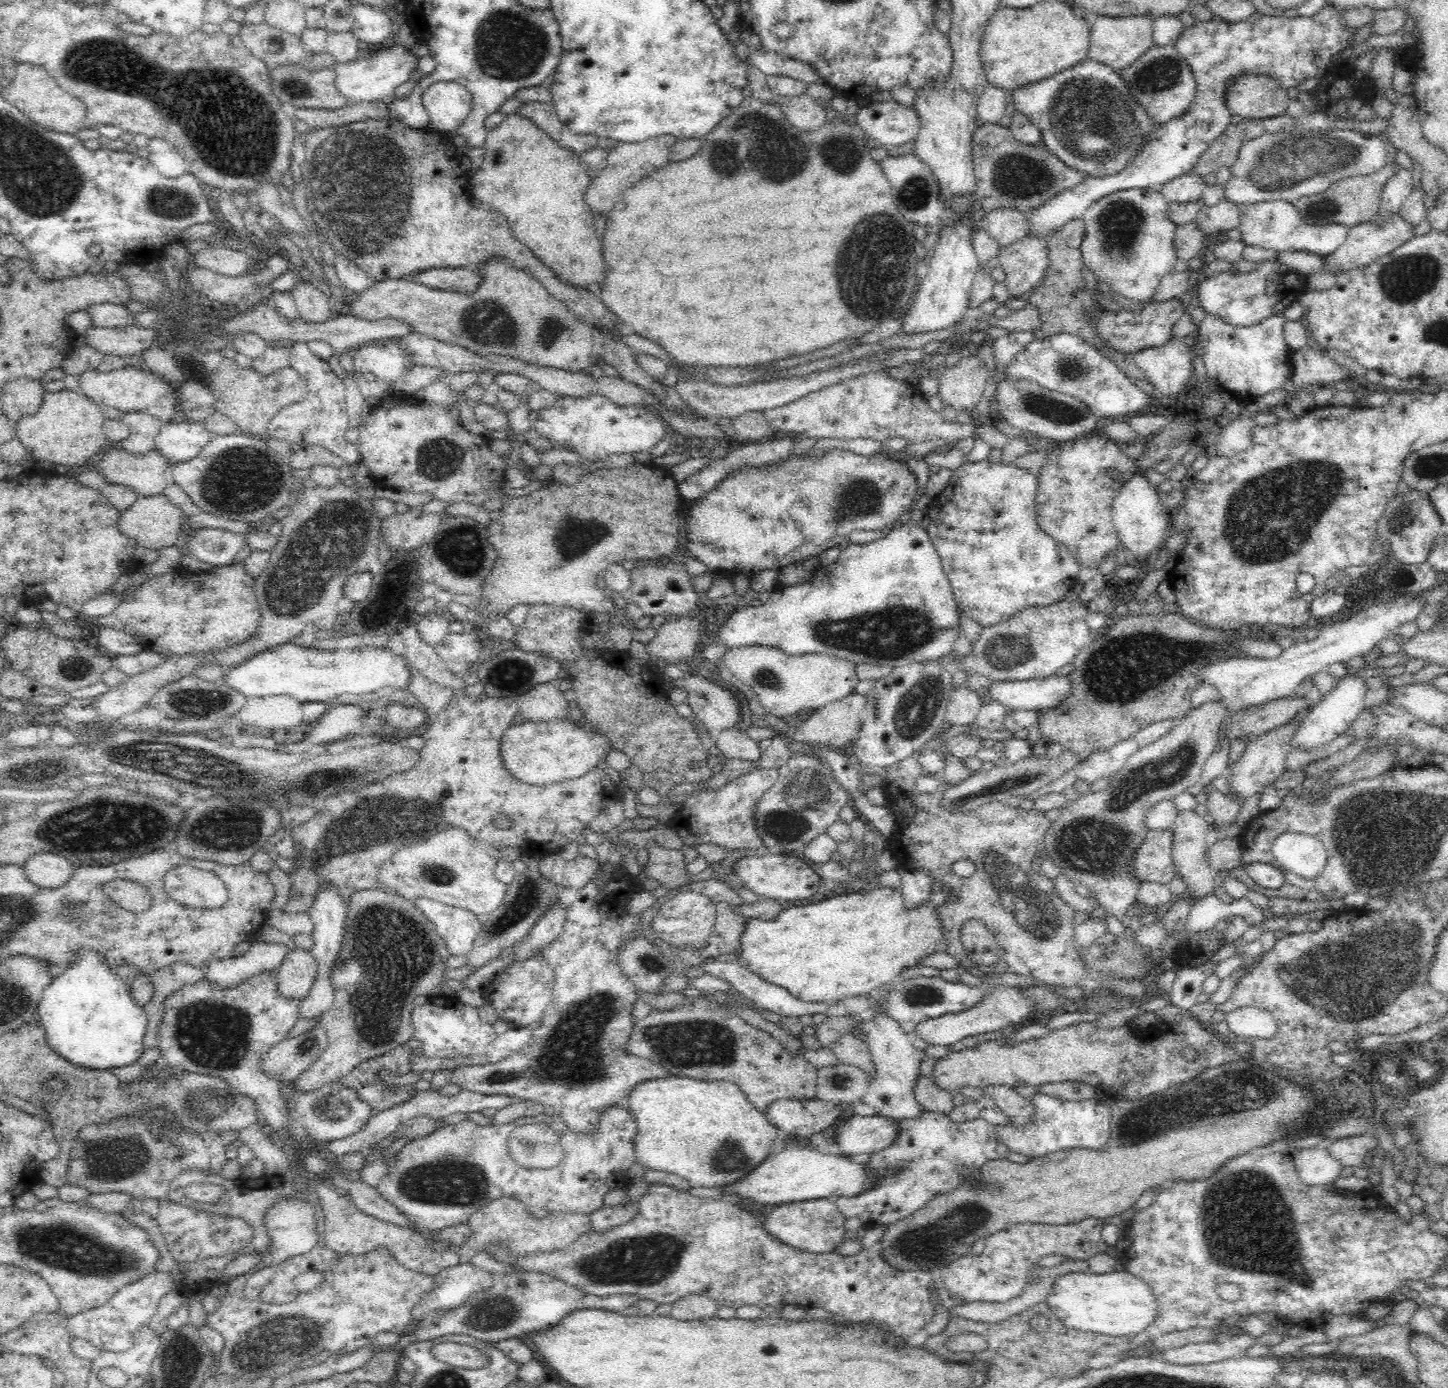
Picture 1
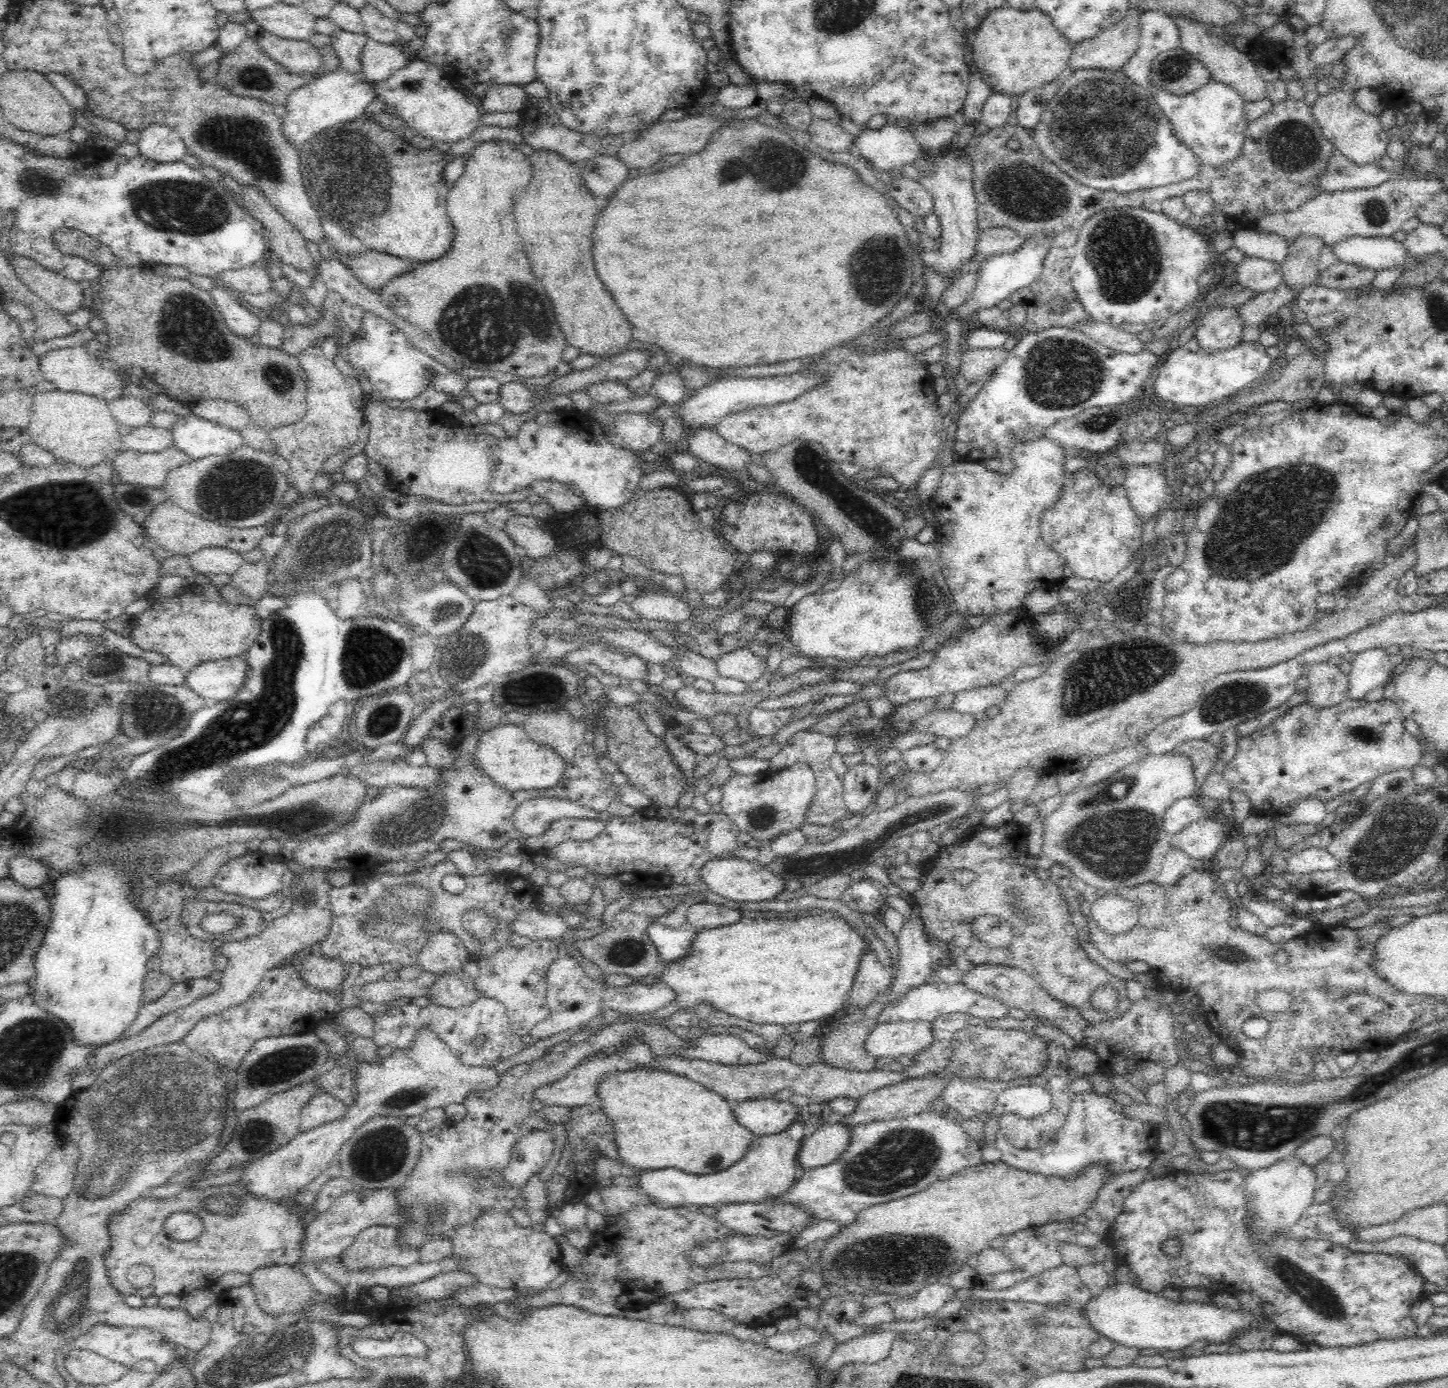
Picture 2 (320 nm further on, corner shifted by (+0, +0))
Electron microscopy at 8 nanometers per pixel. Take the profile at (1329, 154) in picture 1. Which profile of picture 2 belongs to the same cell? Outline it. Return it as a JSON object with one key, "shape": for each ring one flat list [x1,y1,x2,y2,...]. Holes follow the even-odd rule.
{"shape":[[1335,148,1327,169,1319,176,1317,182,1324,192,1336,192,1372,188,1397,177,1396,172,1385,171,1376,164,1356,165]]}

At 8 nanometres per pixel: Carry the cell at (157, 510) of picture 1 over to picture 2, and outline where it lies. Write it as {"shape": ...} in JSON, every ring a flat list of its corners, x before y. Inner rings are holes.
{"shape":[[172,501,158,504,143,522,144,534,154,538,157,546,173,555,189,555,193,552,208,547,228,548,237,553,247,553,260,544,260,540,267,536,268,525,260,525,252,528,238,528,234,526,222,526,218,523,206,520,201,516,192,514]]}

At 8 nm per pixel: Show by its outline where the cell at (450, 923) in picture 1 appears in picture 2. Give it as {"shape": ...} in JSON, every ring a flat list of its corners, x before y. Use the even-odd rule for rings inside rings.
{"shape":[[438,931,427,940,417,957,417,964,426,972,442,975,461,971,468,960,467,950,456,935]]}

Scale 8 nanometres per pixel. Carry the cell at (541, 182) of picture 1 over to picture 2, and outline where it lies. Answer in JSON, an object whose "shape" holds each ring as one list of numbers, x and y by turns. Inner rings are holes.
{"shape":[[535,150,533,154,527,156,533,168,533,177,530,184,514,198,514,216,517,224,517,231,521,238,534,276,544,284,546,294,552,300,552,311,556,317,556,323,560,325,568,346,574,346,580,350,580,355,588,354,601,360,614,358,613,349,624,349,622,352,630,350,630,344,634,342,632,326,626,322,624,314,612,300,612,296,604,290,602,282,596,276,594,262,592,262,592,228,596,222,598,214,598,200,584,184,581,164,570,162,556,152,548,150]]}

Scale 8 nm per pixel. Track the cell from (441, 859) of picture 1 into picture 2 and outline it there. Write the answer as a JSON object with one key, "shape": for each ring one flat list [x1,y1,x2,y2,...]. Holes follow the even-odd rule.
{"shape":[[528,909,517,914,511,928,515,934,527,936,533,941,544,939,560,939,564,933,570,934,572,926,567,925,560,914]]}

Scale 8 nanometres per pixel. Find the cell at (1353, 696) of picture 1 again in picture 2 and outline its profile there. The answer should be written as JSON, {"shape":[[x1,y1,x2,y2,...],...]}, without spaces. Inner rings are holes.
{"shape":[[1374,647,1359,653,1356,653,1353,659,1350,659,1352,669,1347,675,1349,678,1348,696,1352,700,1363,699,1370,690,1376,687,1382,687,1390,676,1390,670,1394,667,1390,663,1390,654,1383,647]]}

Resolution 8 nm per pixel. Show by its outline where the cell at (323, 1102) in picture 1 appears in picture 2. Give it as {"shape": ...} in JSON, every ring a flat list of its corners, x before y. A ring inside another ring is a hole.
{"shape":[[321,1093,311,1098,300,1113,300,1128,302,1131,312,1130,322,1124,328,1124,340,1116,344,1116,347,1107,335,1096]]}

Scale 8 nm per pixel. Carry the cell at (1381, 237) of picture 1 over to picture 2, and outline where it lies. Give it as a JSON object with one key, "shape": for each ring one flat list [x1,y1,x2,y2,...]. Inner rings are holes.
{"shape":[[1282,283,1268,292,1256,293,1252,298,1236,309,1244,326,1264,327,1272,323,1271,319,1284,304,1290,304,1294,293,1288,285]]}

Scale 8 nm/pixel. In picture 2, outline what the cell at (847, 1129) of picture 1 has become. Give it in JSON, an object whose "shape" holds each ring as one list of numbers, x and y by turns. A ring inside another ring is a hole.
{"shape":[[826,1120,822,1127,802,1138,800,1150,796,1152,799,1166,803,1170,815,1169,838,1160,848,1148,851,1130,846,1125]]}

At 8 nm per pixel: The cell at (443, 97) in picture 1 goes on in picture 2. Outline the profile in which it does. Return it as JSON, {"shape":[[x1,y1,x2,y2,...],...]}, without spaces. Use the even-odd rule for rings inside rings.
{"shape":[[425,60,409,61,404,68,397,70,392,76,378,83,372,83,375,98,382,98,383,105,402,119,416,134,428,137,435,144,453,142,470,137,481,125,480,108,468,100,466,95,454,88,448,74,433,62]]}

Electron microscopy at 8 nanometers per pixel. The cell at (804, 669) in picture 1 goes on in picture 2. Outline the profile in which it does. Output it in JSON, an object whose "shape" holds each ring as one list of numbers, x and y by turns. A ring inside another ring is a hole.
{"shape":[[740,647,722,654,714,662,720,676,738,678,742,682,754,682,762,678,766,670,766,663,756,657,748,647]]}

